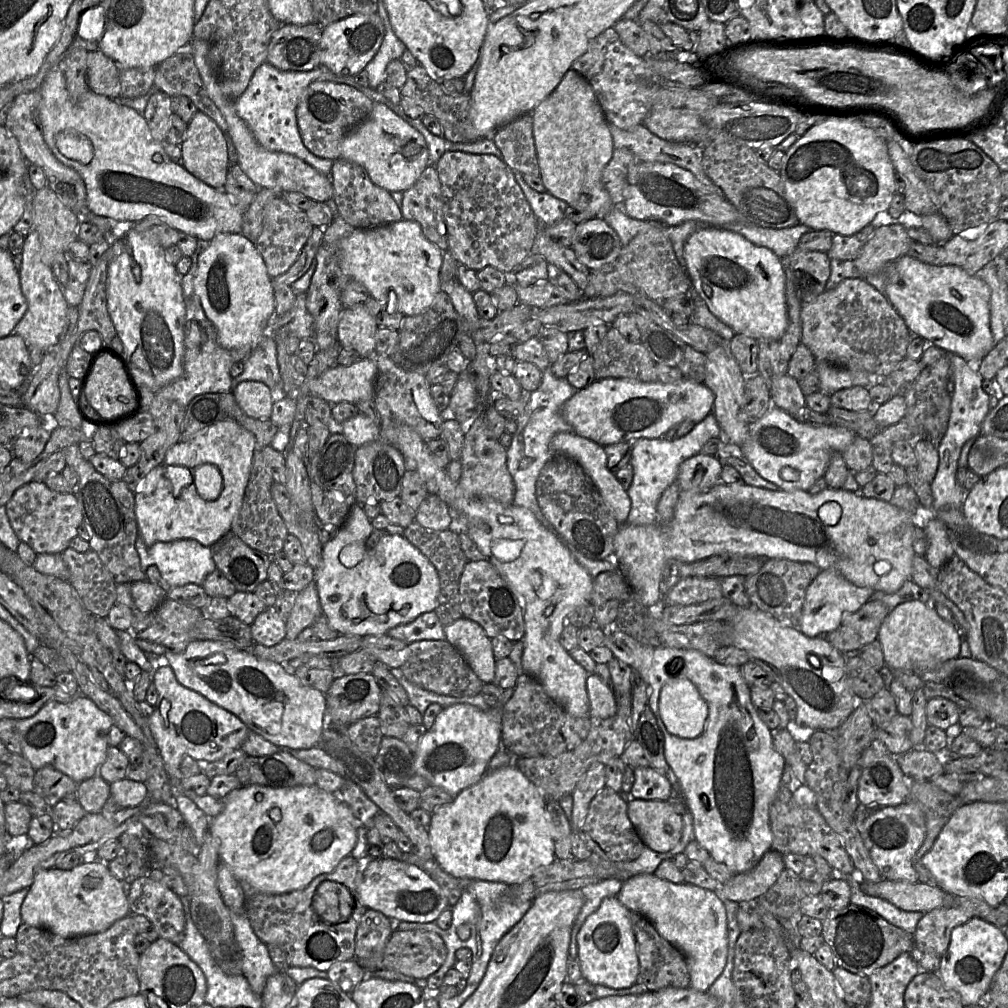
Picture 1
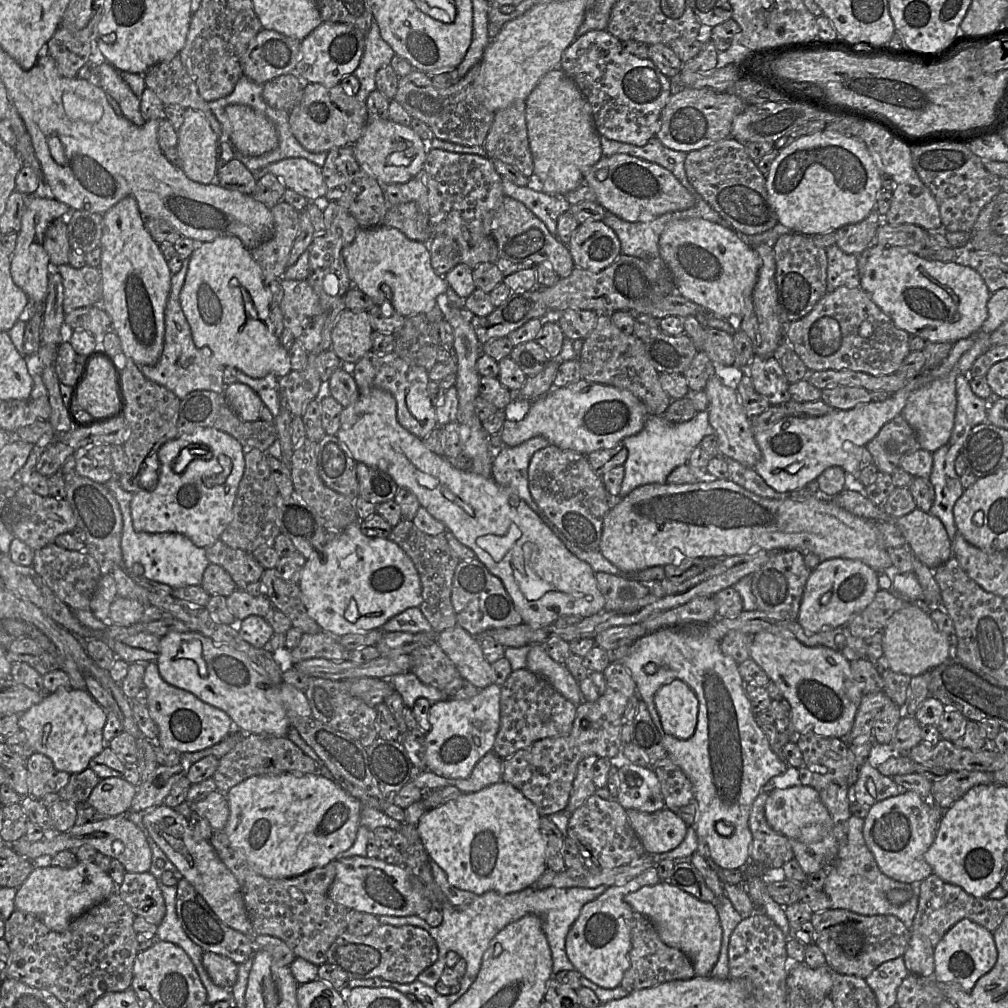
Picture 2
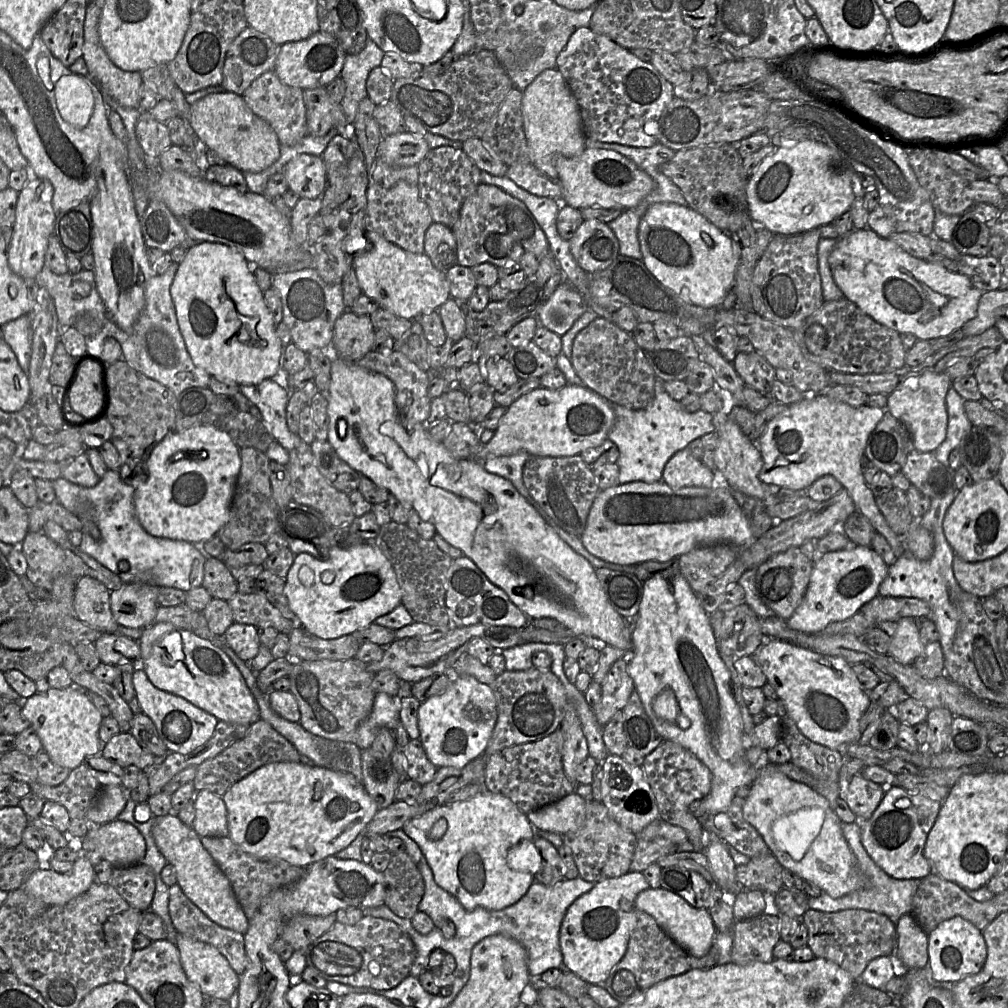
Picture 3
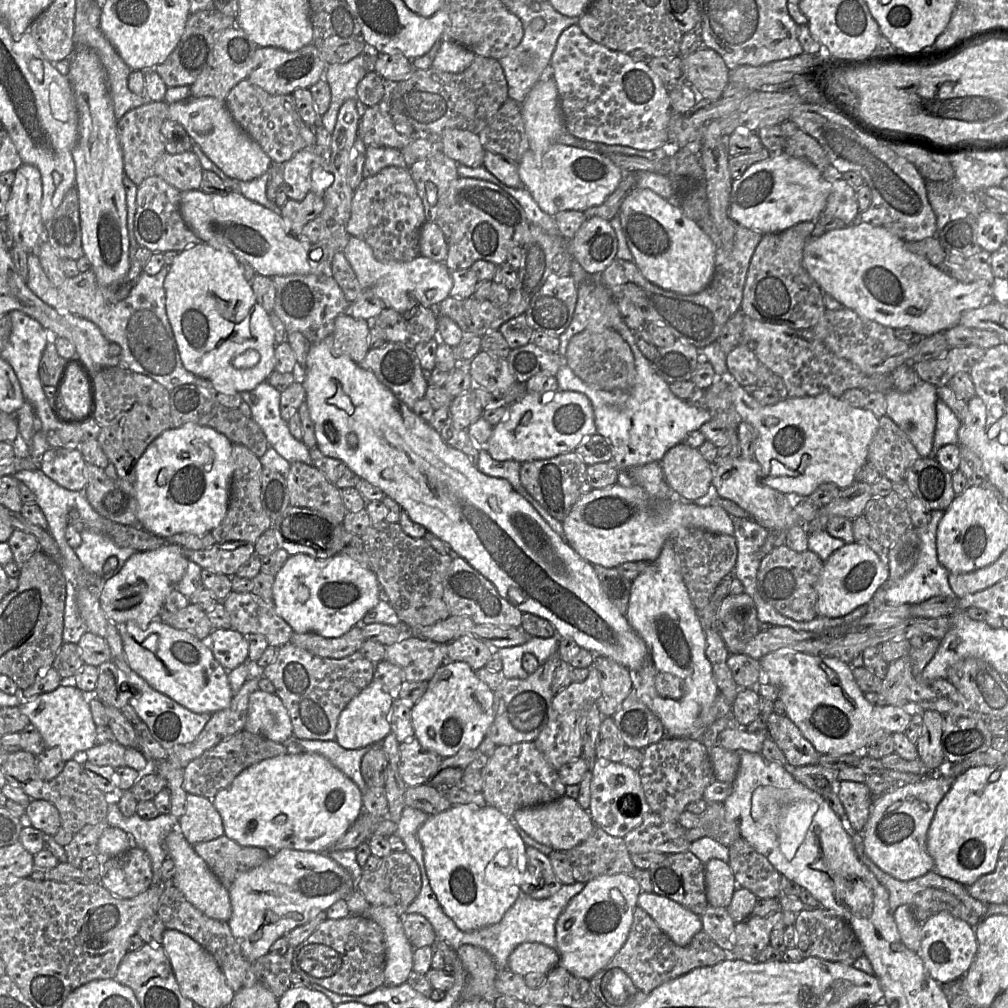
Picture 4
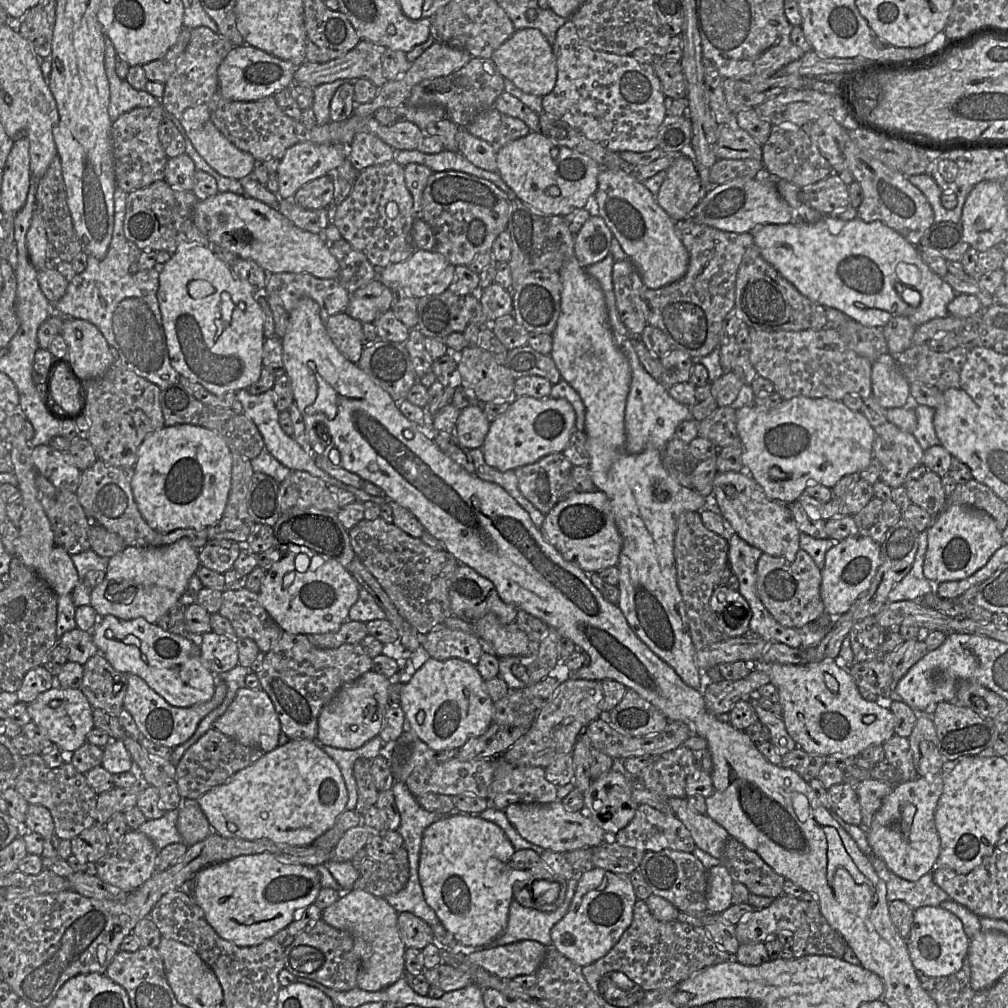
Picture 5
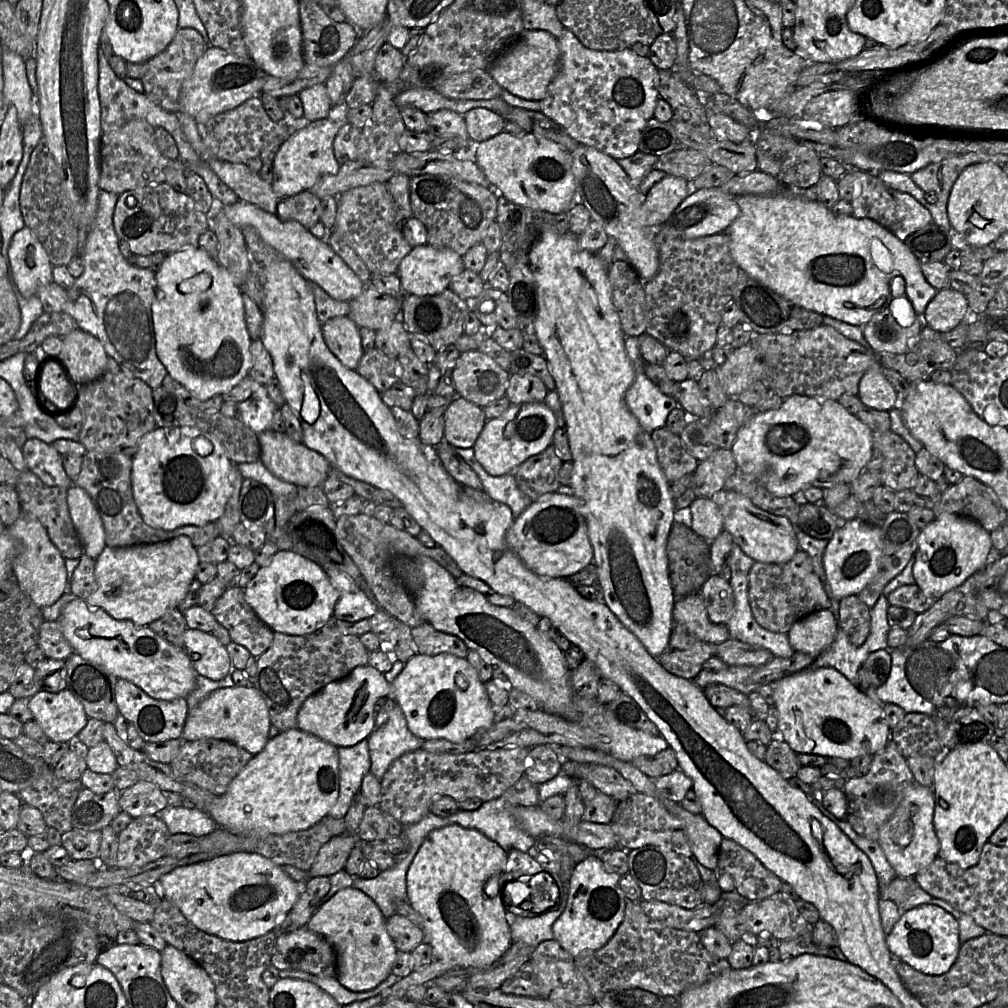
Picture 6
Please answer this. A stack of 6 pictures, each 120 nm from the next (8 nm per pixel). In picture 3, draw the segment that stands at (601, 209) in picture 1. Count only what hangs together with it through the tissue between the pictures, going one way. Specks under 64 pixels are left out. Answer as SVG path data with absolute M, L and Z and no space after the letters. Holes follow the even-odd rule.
M546 69L525 88L522 97L524 132L529 147L530 163L551 179L557 179L558 172L552 159L560 154L576 157L586 149L585 133L577 101L561 72Z

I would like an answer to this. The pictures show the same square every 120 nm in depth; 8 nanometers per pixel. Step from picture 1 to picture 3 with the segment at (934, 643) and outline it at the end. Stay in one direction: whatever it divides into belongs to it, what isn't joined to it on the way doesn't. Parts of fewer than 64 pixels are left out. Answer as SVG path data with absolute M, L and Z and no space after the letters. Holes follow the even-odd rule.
M905 617L895 623L887 654L900 664L913 665L924 647L919 635L918 621Z

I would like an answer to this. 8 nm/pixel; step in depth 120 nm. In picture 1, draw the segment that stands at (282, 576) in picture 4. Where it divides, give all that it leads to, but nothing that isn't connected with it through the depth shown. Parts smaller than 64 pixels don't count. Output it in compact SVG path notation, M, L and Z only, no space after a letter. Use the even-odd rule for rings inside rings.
M355 504L336 536L323 545L322 562L314 568L322 613L326 615L331 628L341 635L381 635L388 630L416 619L419 615L434 611L440 591L439 576L429 560L403 535L384 533L378 543L367 549L366 540L374 532L371 520L363 506Z

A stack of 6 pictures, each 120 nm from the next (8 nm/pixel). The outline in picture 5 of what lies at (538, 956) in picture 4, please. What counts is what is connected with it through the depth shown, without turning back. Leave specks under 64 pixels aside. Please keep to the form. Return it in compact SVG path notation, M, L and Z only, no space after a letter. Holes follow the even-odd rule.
M524 940L504 946L488 945L475 950L463 950L457 954L466 955L465 960L470 964L476 965L502 980L510 981L518 976L535 974L542 964L548 949L539 942Z

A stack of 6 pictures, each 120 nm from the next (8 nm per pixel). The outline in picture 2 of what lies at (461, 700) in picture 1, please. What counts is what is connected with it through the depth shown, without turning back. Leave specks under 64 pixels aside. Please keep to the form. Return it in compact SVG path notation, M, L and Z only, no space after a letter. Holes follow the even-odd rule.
M412 672L396 674L391 676L390 678L380 678L380 679L389 680L394 690L396 690L401 695L404 705L409 708L412 708L414 706L418 698L425 698L429 700L431 703L450 699L450 697L445 692L422 683L418 679L418 677L415 676Z

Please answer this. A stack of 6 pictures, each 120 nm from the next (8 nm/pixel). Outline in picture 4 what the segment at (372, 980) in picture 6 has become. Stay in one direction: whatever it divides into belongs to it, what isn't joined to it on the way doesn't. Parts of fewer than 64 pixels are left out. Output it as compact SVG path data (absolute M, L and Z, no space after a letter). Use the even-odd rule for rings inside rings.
M371 905L367 913L355 915L365 915L383 930L386 951L385 985L398 986L405 983L413 971L414 949L405 936L402 917L393 909L381 905Z

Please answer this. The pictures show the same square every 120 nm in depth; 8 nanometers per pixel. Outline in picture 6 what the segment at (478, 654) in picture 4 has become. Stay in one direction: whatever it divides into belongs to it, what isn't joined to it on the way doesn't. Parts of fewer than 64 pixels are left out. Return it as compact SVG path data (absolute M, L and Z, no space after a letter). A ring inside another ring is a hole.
M427 622L411 629L417 654L436 656L448 653L466 658L469 652L466 644L457 636L436 630Z

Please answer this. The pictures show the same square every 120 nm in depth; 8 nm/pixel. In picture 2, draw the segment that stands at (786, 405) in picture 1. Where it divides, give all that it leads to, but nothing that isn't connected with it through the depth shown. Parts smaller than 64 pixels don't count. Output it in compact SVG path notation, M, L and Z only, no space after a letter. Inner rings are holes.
M755 354L746 368L745 375L749 375L755 390L766 397L771 405L781 405L792 400L788 390L790 382L786 378L777 358L765 358Z

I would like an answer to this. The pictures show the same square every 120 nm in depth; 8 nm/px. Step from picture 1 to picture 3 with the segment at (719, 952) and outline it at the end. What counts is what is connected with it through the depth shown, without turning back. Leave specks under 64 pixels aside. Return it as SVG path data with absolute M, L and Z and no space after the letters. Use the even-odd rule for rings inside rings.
M661 887L641 891L636 897L635 908L652 916L679 947L691 956L703 957L713 947L717 930L708 909L695 908L680 896Z

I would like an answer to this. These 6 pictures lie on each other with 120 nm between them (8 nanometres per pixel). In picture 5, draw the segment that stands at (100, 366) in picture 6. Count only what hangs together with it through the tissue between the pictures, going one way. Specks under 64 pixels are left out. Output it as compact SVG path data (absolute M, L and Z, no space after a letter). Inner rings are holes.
M63 318L60 334L67 344L66 357L80 377L99 378L114 366L110 346L90 322Z

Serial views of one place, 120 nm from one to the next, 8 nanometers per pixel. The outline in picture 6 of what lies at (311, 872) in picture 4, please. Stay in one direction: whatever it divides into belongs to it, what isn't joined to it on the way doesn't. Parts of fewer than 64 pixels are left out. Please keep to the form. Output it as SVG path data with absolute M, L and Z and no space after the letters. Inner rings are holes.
M237 852L233 854L214 857L206 861L177 867L170 873L165 874L159 879L158 888L162 893L162 897L175 904L179 908L181 913L185 916L185 918L199 930L227 941L244 942L263 936L266 933L273 931L279 925L279 921L291 911L301 890L303 889L302 884L303 883L296 882L291 877L289 877L282 870L280 865L273 863L270 859L265 858L262 855L248 852Z

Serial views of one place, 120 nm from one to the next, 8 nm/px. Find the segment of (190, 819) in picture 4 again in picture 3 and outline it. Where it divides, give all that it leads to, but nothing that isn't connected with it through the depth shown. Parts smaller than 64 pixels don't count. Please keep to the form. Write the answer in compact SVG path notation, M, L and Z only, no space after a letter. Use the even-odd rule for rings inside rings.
M207 790L196 792L193 798L195 819L192 829L200 837L226 837L229 835L228 812L222 797Z

